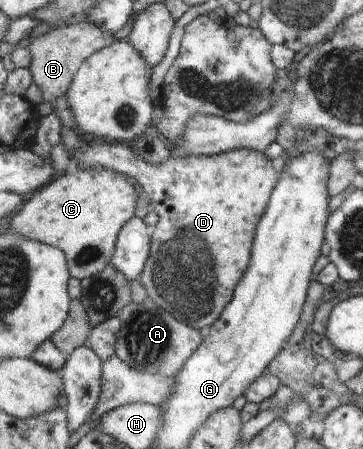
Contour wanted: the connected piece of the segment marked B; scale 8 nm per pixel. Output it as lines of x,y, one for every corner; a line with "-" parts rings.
90,22
58,25
55,29
32,39
32,42
27,45
32,53
32,63
27,68
31,70
32,81
42,91
44,101
54,101
58,100
60,96
65,96
68,89
71,89
72,81
82,67
83,61
114,42
112,33
104,33
100,27
96,27
94,23

